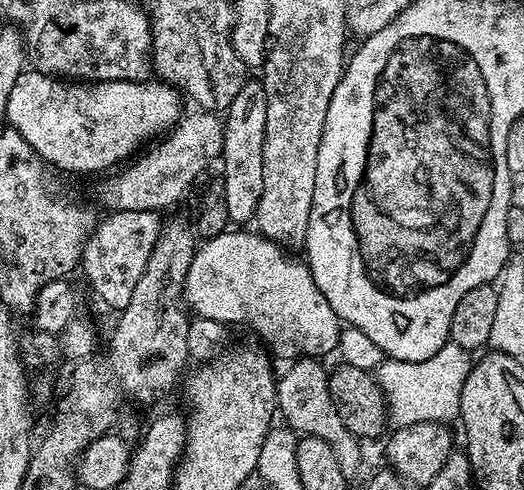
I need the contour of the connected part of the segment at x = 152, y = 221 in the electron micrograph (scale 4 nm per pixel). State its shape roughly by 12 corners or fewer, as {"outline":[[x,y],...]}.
{"outline":[[109,212],[79,268],[113,311],[130,303],[159,212]]}

